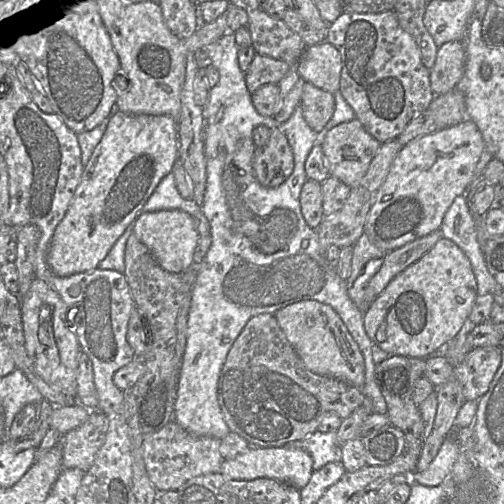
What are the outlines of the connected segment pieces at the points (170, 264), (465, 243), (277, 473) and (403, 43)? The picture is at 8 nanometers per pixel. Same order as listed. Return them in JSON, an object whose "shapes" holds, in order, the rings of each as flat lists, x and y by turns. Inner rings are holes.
{"shapes":[[[161,210,140,213,133,223,132,233,142,242,166,271,180,273,193,264,193,254,199,238,194,218,181,210]],[[459,195,454,199,452,205,445,213,440,230,443,237,456,243,468,257,477,281,478,295,493,294,495,295,496,303,496,296,502,289,487,268,484,253,478,241,477,227,478,221,469,210,466,196]],[[251,447,249,451,223,462,219,473,233,480,254,480,270,478,303,489,313,472,313,459,304,450,294,447]],[[343,11,328,26,326,41,341,55,341,94,355,111,356,118,381,144,397,139,408,123,435,98,430,86,430,70,423,65,415,40,401,28,394,11]]]}

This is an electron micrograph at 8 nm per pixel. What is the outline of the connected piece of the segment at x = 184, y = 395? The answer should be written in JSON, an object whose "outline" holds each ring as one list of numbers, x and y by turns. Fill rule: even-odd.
{"outline":[[234,34,223,35,220,39,203,48,207,63,212,64,219,72,219,81,210,89,204,108,206,187,201,209,210,224,212,243,200,265,200,272,191,291,186,349,180,370,174,420,185,430,194,434,217,439,224,438,230,429,225,422,218,402,218,382,231,347,252,317,260,314,274,315,278,310,302,300,316,300,330,305,340,316,364,357,365,382,361,391,371,403,373,413,387,414,387,405,375,377,376,364,372,357,372,341,364,328,364,312,350,299,346,280,343,280,336,269,329,265,316,229,308,225,301,211,300,195,302,187,308,179,305,163,314,145,320,142,322,134,314,131,307,124,300,105,282,124,279,124,275,117,263,116,256,111,251,93,246,87,244,73,238,65,238,49],[259,125,269,129,279,128,286,135,293,151,293,172,284,183,275,188,262,186,257,181,253,171,252,164,256,146,253,142,252,132],[276,210,290,210,297,216,297,231,289,239,288,244,284,244,280,235,272,231,272,214,277,213,283,216,289,214]]}

